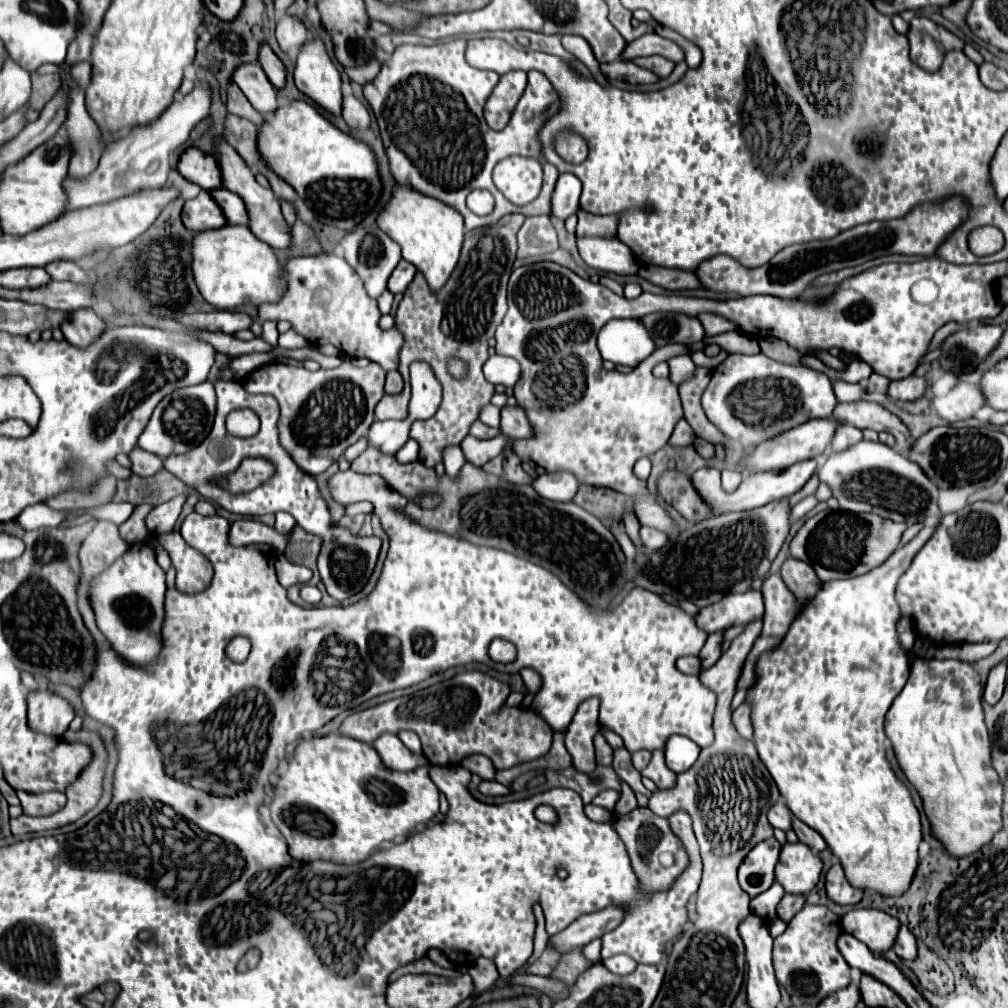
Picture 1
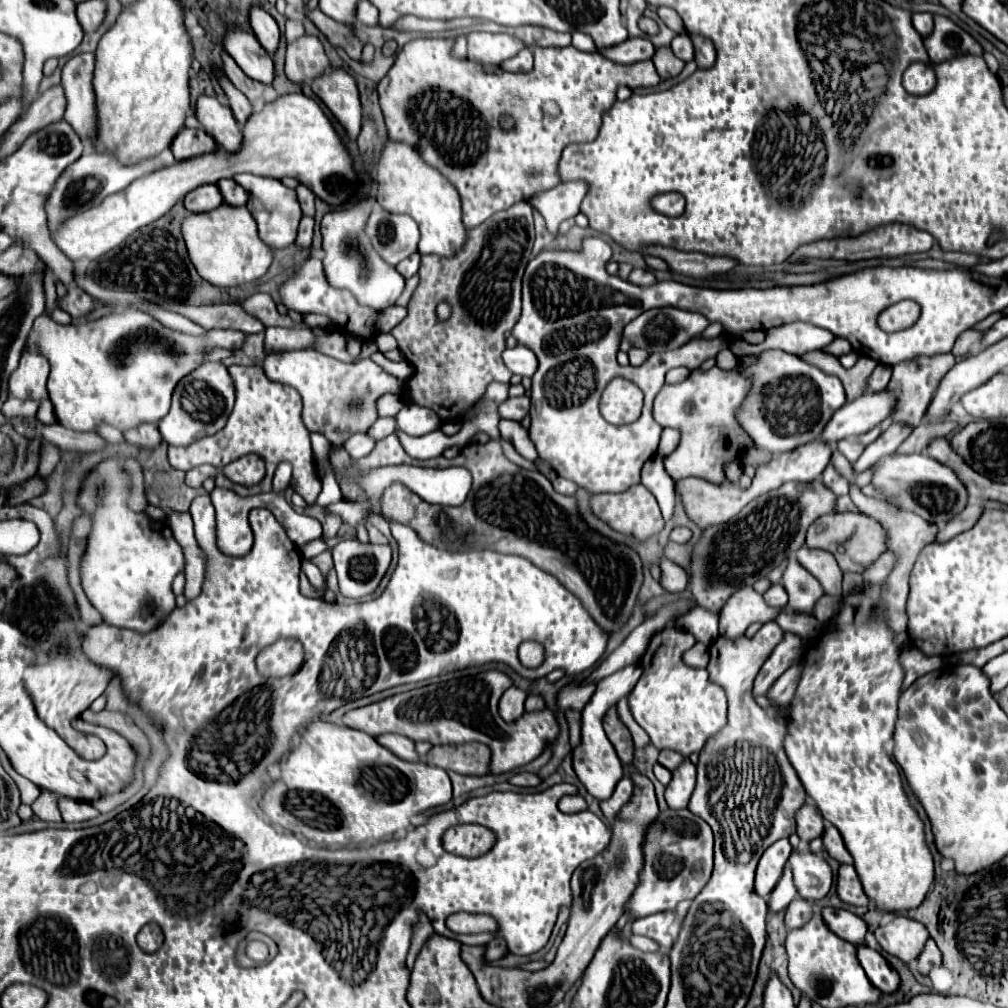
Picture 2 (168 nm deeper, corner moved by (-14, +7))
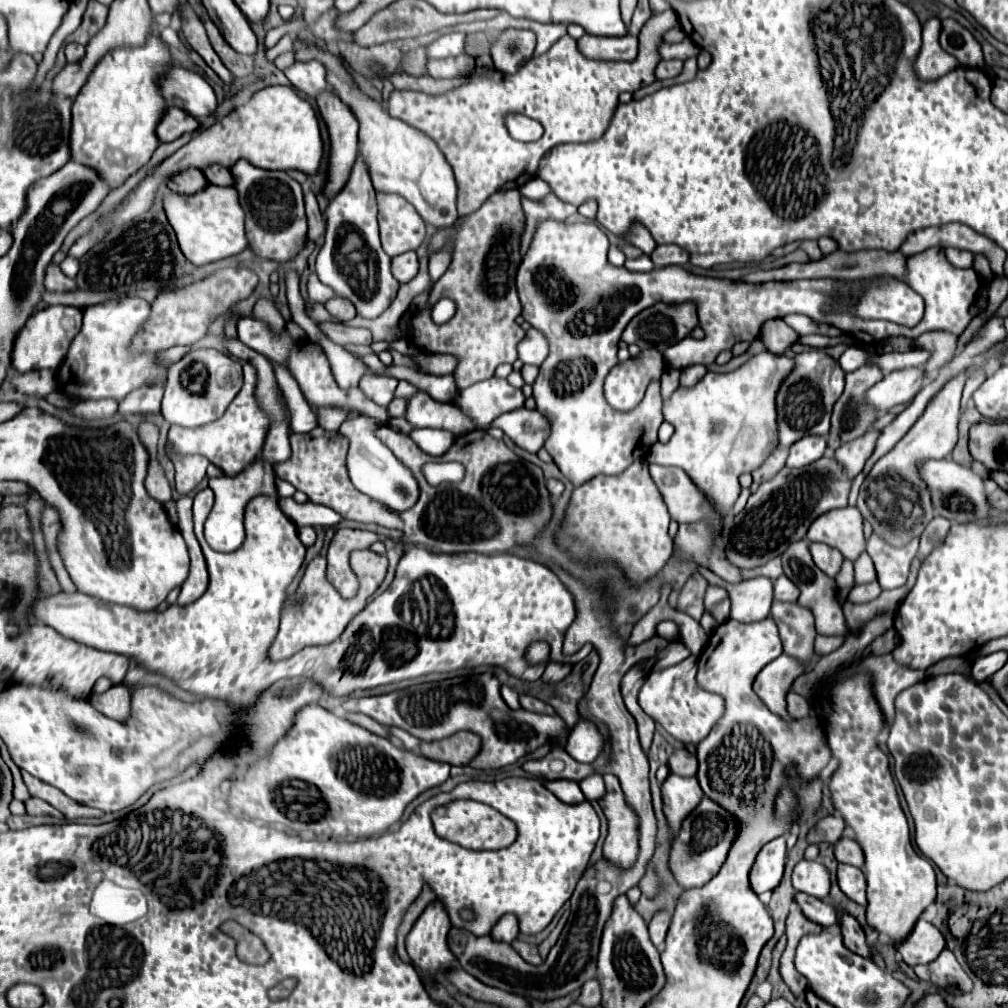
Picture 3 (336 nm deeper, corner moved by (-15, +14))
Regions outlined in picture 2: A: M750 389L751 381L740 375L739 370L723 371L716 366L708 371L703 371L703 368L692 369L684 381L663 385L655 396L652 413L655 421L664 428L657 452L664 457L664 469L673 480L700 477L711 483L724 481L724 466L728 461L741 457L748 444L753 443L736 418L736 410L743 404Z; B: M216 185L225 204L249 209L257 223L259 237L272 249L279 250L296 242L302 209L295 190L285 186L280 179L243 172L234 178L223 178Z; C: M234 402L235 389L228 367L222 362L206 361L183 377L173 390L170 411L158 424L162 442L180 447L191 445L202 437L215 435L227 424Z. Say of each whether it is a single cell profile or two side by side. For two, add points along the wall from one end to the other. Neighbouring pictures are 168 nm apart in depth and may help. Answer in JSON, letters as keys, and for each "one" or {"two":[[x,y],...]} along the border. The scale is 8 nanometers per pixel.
{"A":{"two":[[664,428],[674,427],[680,432],[677,446],[664,457]]},"B":{"two":[[234,178],[248,195],[246,205]]},"C":"one"}

